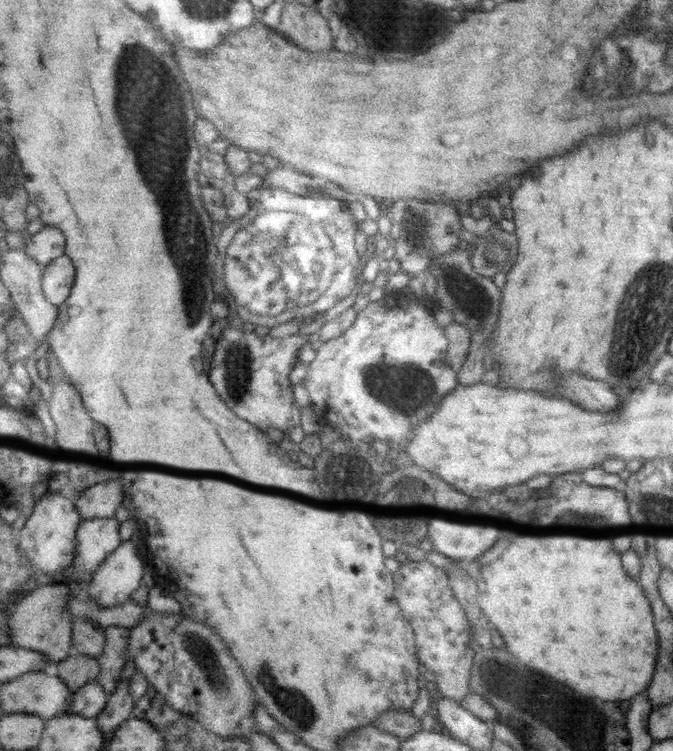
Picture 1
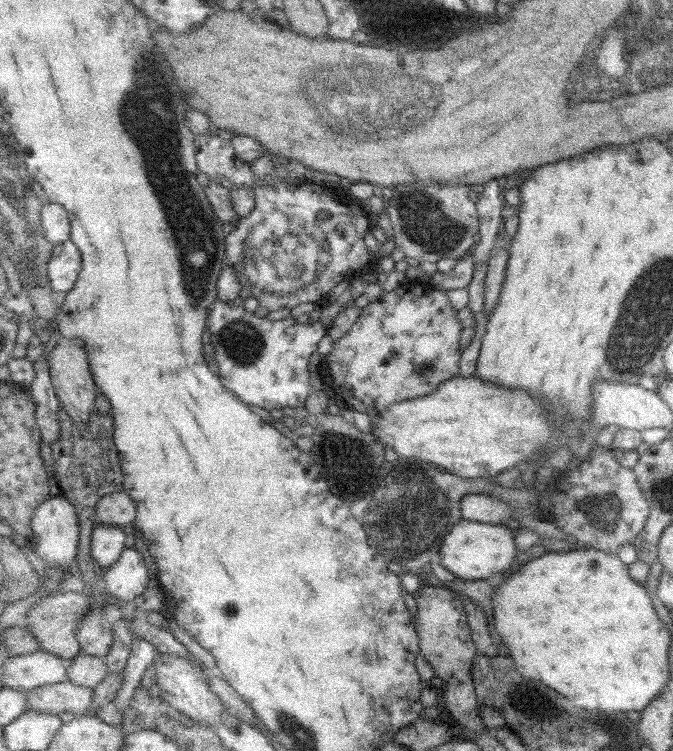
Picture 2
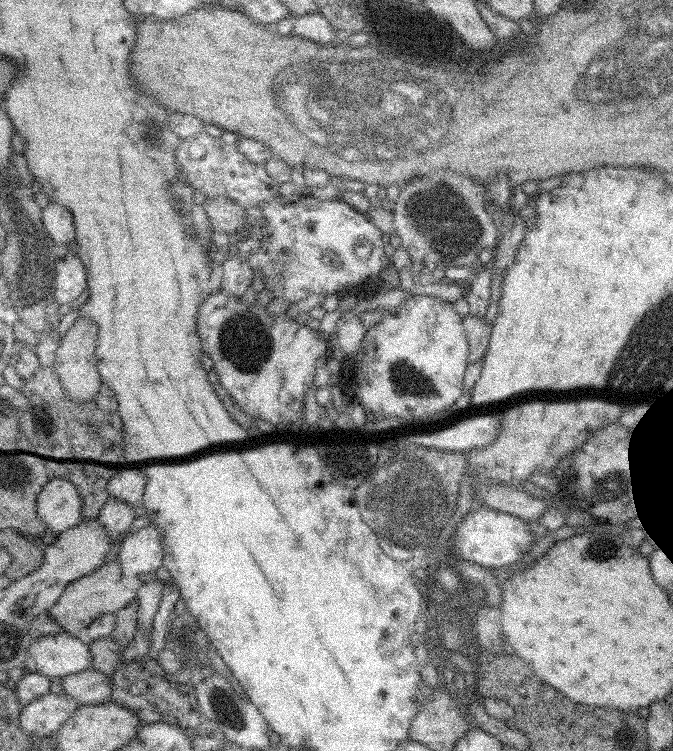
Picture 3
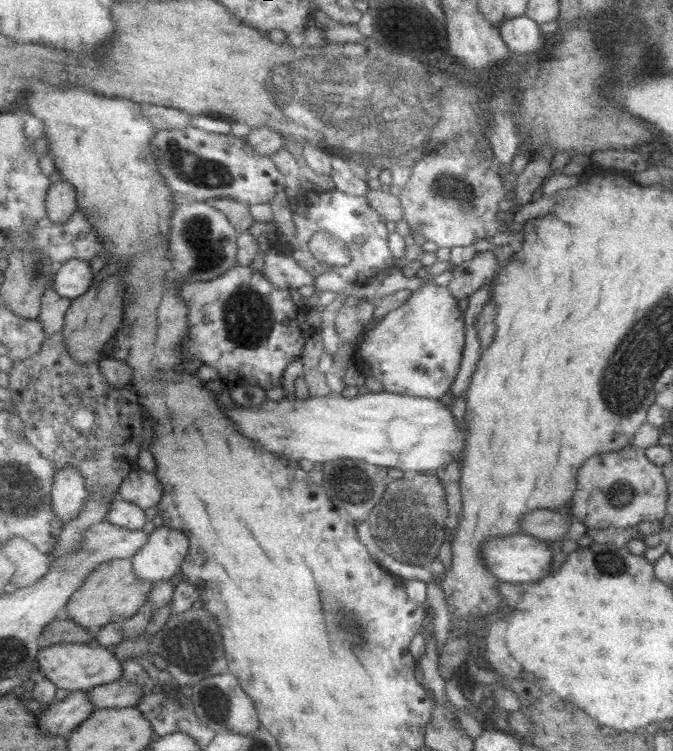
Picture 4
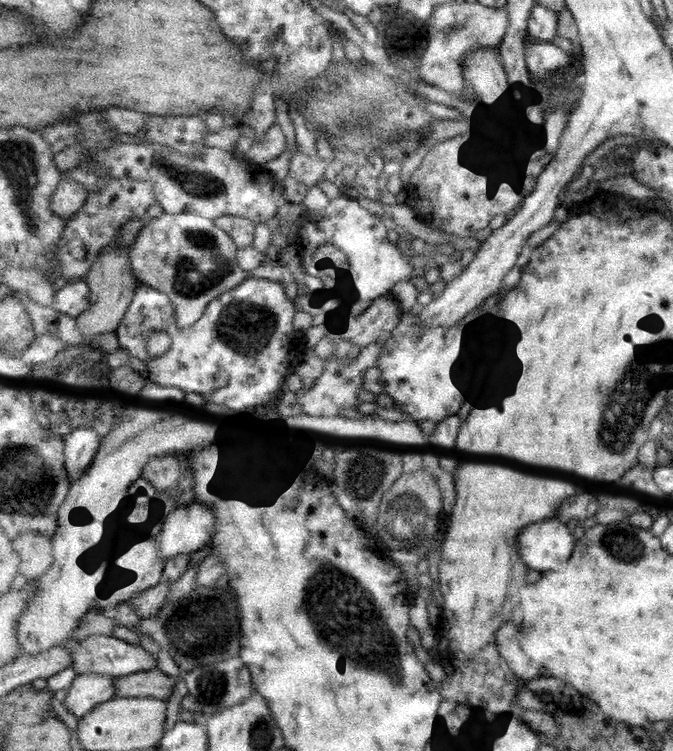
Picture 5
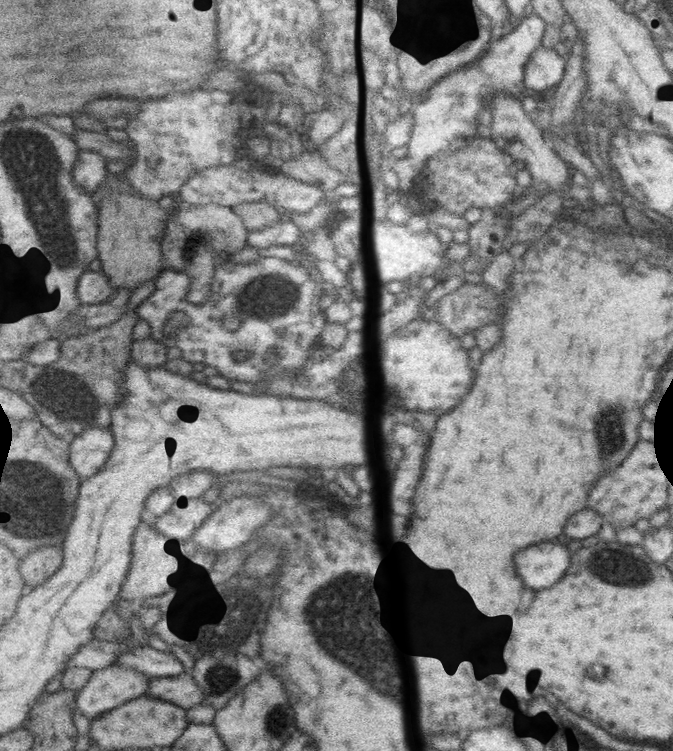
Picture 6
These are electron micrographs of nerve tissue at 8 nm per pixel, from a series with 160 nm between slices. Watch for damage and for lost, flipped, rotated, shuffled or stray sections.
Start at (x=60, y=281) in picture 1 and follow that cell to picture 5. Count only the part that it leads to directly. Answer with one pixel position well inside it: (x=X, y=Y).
(x=74, y=298)

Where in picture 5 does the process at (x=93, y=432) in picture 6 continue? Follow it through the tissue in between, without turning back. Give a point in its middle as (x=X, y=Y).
(x=82, y=447)

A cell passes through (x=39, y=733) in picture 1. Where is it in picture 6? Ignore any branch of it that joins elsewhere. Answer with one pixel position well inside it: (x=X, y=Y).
(x=112, y=687)

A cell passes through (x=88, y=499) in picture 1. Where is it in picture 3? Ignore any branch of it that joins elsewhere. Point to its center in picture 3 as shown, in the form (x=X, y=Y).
(x=130, y=485)

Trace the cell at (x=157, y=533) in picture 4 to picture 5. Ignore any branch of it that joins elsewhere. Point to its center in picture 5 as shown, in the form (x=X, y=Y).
(x=189, y=528)

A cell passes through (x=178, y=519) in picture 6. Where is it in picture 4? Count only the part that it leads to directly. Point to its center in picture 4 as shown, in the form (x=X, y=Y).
(x=6, y=642)

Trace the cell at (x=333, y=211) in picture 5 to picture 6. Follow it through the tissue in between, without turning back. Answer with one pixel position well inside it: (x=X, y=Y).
(x=388, y=251)

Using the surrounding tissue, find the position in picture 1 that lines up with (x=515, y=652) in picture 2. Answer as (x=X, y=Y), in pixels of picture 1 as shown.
(x=516, y=642)

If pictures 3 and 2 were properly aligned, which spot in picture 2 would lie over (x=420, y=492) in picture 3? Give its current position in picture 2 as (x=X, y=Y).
(x=422, y=512)

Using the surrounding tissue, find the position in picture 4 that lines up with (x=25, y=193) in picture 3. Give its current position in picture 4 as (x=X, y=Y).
(x=24, y=183)

